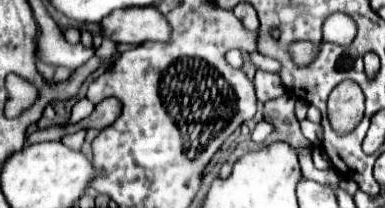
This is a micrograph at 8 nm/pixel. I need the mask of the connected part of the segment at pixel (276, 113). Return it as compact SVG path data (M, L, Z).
M285 93L279 99L271 99L263 107L263 119L273 125L273 133L265 139L265 143L271 141L287 141L297 151L309 141L303 137L299 129L299 121L295 119L295 101L297 97L293 93Z

